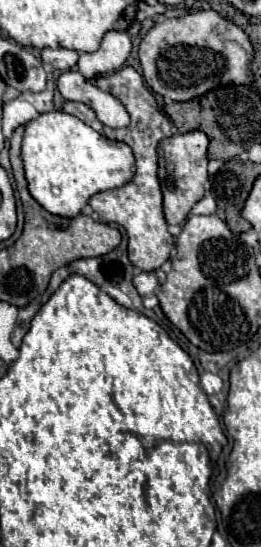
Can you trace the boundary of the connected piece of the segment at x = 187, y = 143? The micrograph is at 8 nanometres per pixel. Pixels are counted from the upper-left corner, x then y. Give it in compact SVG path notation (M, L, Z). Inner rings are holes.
M190 131L184 135L172 135L166 137L160 143L164 151L164 161L166 169L170 173L170 187L172 193L164 193L164 217L168 225L180 225L184 219L190 215L190 209L194 203L198 203L204 197L204 183L208 181L208 171L206 171L206 147L208 147L208 137L202 131Z

